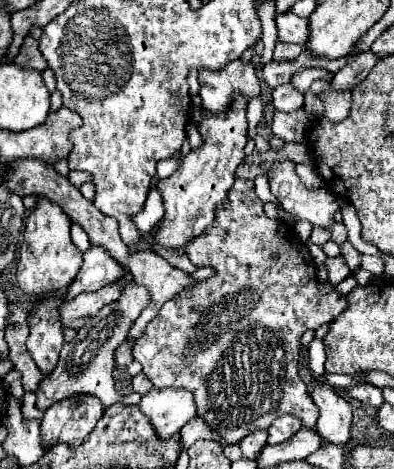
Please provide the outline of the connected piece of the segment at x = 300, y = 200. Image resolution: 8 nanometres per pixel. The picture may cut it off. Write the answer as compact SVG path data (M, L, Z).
M280 160L280 162L274 162L268 170L268 180L270 180L270 190L272 194L278 198L278 202L282 204L282 208L290 214L294 214L298 220L300 218L306 218L310 220L314 226L326 226L330 230L330 240L334 240L336 244L342 244L346 240L346 228L342 222L336 222L334 220L334 212L342 206L342 196L334 196L332 192L328 190L308 190L298 174L296 174L296 162L292 160Z

